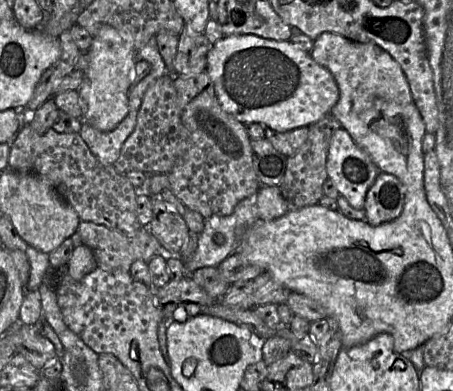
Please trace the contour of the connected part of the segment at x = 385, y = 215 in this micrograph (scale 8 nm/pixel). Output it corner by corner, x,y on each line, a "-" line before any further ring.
380,172
365,197
365,221
377,226
398,218
405,204
405,187
394,175

